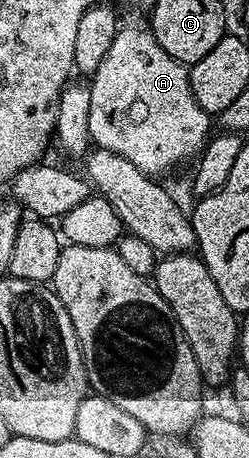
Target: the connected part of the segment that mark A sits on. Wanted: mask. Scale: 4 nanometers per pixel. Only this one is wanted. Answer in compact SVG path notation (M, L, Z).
M121 25L114 36L114 44L110 44L110 52L106 52L106 60L102 60L102 64L99 65L90 80L90 136L93 143L99 149L109 150L126 160L130 160L130 164L134 164L149 176L160 176L158 174L162 173L163 170L168 170L171 166L186 161L187 158L195 159L209 137L208 122L210 122L210 116L200 107L198 100L194 96L192 85L188 79L189 73L189 67L185 63L174 60L174 56L170 56L170 52L166 52L156 43L156 38L153 36L151 29L144 27L143 30L140 26Z

